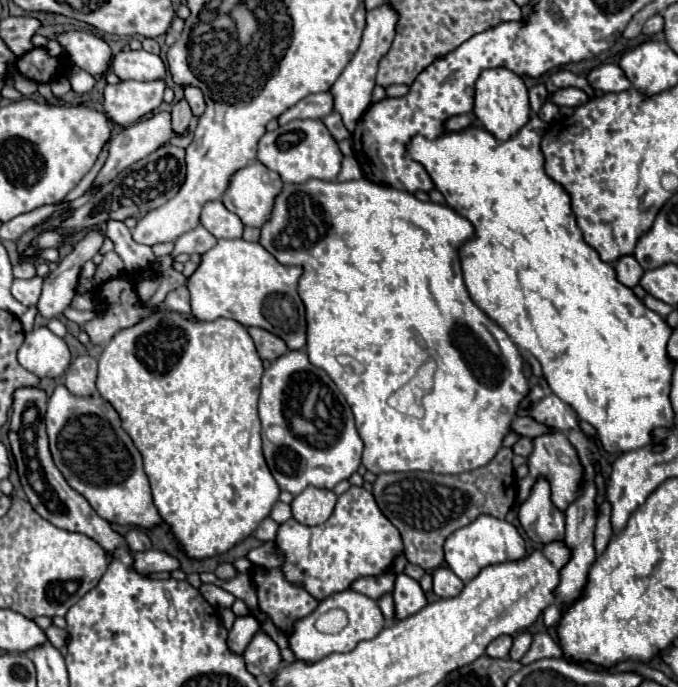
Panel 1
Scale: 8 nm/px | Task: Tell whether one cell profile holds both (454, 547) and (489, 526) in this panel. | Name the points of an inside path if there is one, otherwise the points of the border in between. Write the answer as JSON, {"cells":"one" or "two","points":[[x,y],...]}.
{"cells":"one","points":[[468,531]]}

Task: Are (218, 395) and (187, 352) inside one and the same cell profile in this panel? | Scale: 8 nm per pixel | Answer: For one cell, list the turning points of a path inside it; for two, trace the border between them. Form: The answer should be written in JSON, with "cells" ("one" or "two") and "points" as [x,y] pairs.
{"cells":"one","points":[[201,379]]}

